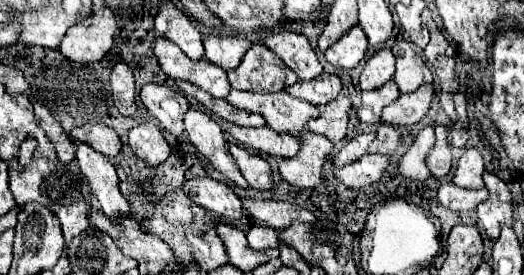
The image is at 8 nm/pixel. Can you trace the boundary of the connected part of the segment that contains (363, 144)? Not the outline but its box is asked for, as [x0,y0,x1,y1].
[333,134,375,168]

